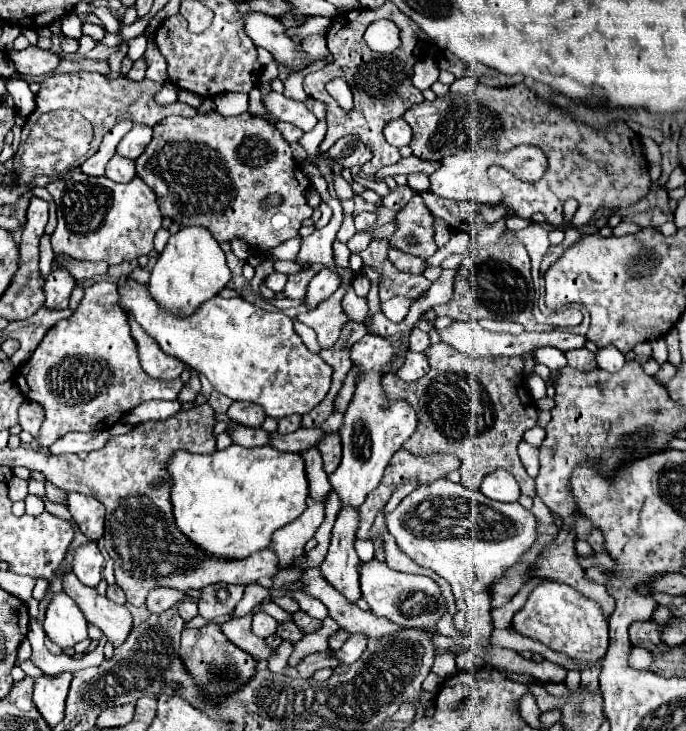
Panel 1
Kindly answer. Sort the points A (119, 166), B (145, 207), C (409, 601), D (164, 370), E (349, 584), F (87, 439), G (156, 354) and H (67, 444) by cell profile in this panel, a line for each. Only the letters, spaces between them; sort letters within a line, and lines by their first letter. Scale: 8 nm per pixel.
A
B
C
D G
E
F H

